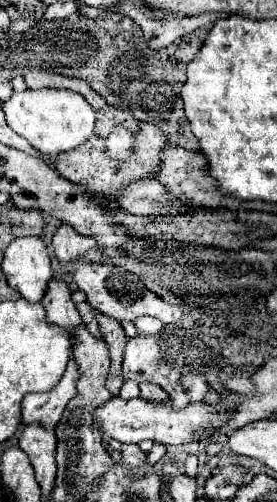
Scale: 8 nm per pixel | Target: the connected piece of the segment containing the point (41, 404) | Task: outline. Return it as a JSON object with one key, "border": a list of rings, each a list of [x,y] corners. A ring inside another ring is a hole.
{"border":[[[68,359],[66,371],[60,377],[60,381],[56,383],[56,387],[52,387],[50,391],[28,393],[24,396],[24,401],[22,401],[24,423],[28,425],[34,421],[40,421],[42,425],[54,427],[60,421],[66,403],[76,395],[78,379],[80,379],[80,369],[78,369],[76,361]]]}

